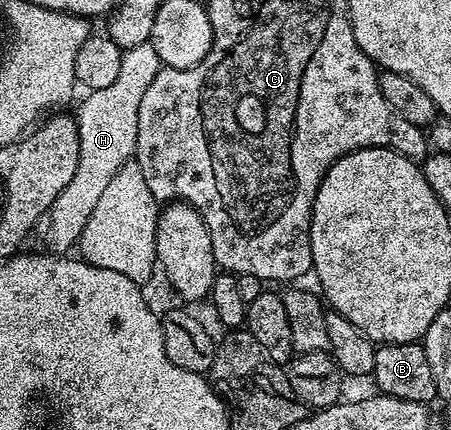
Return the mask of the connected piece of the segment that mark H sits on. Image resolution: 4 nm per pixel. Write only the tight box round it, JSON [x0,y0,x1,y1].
[44,42,162,256]

